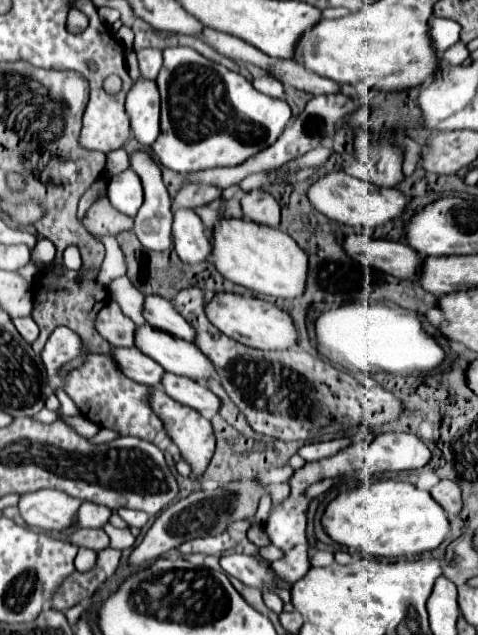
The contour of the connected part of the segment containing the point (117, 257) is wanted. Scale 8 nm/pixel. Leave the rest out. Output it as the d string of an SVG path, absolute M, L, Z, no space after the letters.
M102 236L99 240L105 245L106 255L97 281L108 287L113 279L126 274L126 264L123 252L114 237Z

